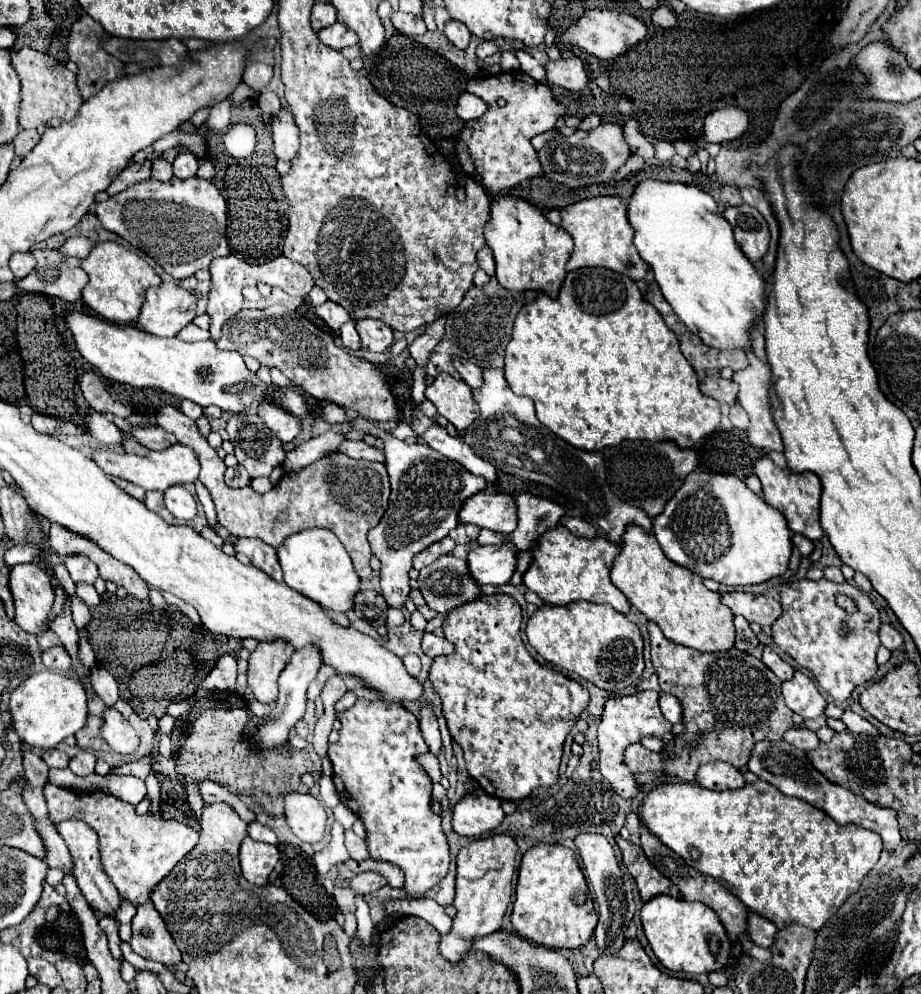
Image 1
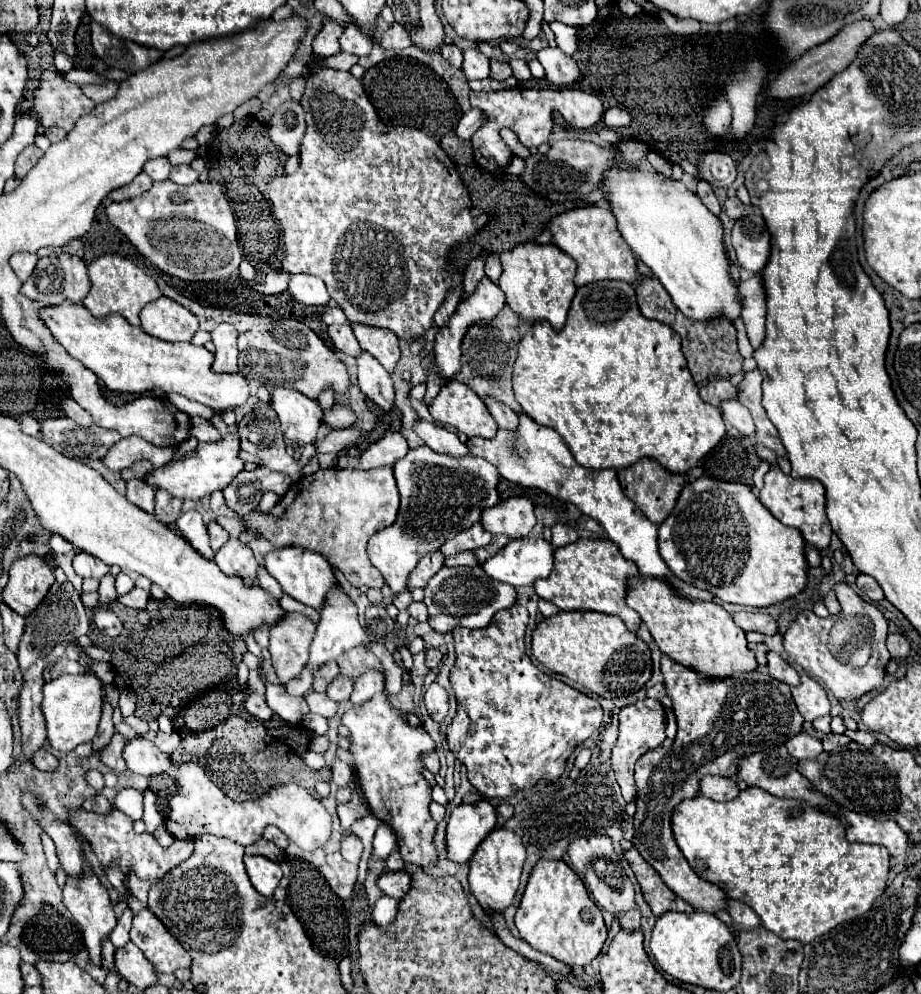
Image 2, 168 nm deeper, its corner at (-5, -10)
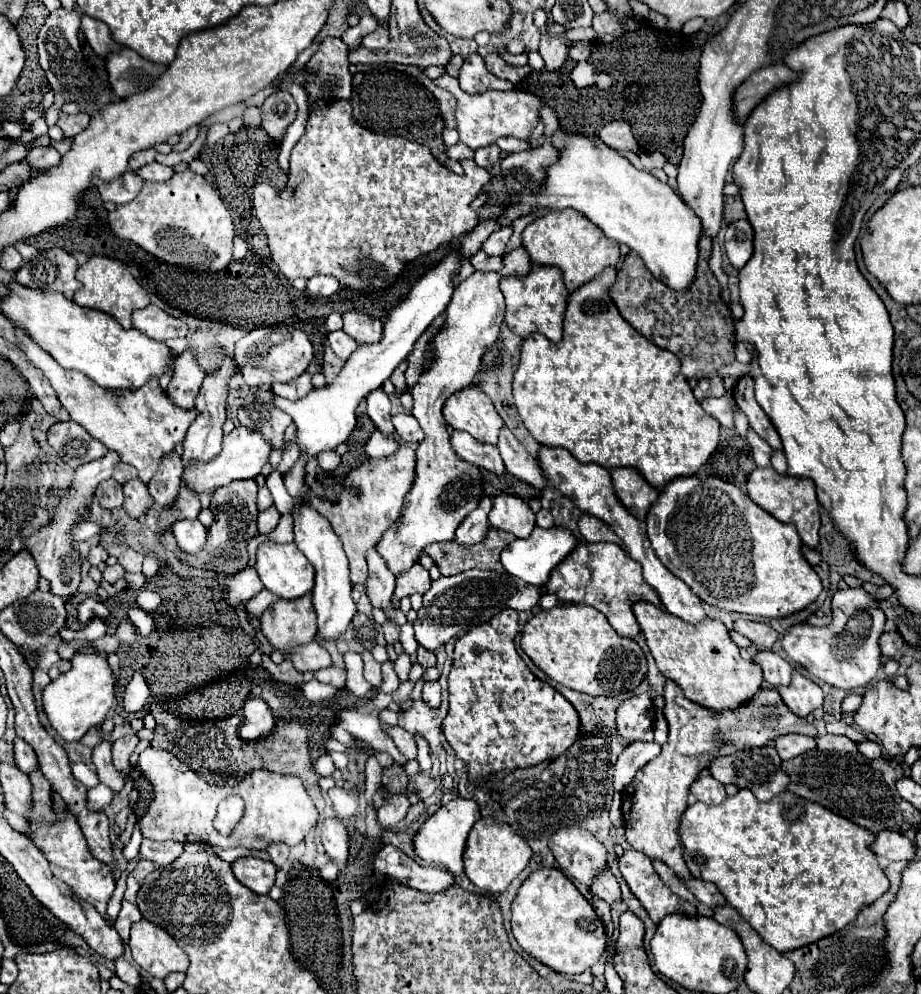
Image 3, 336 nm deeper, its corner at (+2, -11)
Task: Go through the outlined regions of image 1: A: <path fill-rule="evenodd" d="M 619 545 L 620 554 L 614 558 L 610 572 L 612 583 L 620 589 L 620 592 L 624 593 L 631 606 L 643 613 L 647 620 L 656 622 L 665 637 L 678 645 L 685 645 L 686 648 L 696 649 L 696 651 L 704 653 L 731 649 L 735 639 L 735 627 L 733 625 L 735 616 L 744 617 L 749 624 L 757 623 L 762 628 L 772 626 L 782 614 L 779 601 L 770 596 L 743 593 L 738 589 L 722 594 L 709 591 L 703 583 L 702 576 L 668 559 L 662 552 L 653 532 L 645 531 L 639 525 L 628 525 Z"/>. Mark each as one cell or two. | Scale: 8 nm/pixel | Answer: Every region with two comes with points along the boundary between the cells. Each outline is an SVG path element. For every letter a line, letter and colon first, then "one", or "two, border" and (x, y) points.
A: two, border (721, 594), (720, 599), (735, 615)

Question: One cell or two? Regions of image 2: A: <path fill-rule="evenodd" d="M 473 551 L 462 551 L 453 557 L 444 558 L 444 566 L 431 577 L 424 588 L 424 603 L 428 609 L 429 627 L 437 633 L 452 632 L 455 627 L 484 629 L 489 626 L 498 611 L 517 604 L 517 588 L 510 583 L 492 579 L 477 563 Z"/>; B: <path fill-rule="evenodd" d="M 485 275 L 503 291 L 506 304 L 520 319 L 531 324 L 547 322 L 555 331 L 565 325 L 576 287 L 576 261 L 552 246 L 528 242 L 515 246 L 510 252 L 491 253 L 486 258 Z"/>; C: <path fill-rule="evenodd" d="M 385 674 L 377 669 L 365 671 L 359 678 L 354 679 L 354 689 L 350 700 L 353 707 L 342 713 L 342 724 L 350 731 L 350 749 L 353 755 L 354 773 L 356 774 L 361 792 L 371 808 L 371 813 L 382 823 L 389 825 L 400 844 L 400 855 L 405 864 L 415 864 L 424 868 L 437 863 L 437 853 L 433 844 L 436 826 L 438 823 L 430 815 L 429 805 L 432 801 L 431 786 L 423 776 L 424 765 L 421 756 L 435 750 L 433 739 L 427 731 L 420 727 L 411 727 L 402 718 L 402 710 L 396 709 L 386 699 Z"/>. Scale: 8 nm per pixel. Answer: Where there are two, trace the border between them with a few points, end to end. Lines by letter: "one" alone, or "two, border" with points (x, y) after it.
A: two, border (478, 565), (460, 565), (443, 566)
B: two, border (500, 254), (499, 259), (502, 273), (496, 281)
C: two, border (384, 692), (375, 692), (362, 703), (353, 706)

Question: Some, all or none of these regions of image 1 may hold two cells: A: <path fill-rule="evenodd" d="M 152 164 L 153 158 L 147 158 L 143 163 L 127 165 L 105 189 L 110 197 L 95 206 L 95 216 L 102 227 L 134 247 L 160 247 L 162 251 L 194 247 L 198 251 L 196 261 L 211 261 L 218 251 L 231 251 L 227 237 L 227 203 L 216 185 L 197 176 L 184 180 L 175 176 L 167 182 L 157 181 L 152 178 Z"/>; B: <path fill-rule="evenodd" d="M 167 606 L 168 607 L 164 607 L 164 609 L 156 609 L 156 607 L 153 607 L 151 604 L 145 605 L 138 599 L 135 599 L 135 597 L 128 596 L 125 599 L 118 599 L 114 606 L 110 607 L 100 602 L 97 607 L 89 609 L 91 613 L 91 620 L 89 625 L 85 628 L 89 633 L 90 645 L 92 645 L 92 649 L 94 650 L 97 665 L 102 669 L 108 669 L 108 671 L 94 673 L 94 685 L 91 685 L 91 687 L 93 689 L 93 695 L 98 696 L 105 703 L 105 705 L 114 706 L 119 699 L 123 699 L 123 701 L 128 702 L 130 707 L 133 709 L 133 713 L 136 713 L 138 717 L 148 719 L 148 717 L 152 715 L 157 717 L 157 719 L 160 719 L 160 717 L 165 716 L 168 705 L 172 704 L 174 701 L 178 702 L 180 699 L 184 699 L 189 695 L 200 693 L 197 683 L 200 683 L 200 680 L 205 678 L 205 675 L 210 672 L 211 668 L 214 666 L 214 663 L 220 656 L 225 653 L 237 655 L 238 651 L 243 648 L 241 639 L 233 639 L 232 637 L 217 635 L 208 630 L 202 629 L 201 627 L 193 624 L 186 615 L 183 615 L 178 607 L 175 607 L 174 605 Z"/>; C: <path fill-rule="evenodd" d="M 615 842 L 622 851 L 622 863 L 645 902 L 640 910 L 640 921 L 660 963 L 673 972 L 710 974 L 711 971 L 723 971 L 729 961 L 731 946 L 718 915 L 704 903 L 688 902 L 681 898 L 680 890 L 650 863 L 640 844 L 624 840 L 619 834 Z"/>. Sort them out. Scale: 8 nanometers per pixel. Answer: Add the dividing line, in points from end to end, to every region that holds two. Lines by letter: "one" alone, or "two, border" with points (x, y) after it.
A: two, border (151, 178), (140, 180), (110, 196)
B: two, border (109, 670), (118, 685), (119, 698)
C: two, border (680, 898), (669, 894), (656, 894), (644, 901)

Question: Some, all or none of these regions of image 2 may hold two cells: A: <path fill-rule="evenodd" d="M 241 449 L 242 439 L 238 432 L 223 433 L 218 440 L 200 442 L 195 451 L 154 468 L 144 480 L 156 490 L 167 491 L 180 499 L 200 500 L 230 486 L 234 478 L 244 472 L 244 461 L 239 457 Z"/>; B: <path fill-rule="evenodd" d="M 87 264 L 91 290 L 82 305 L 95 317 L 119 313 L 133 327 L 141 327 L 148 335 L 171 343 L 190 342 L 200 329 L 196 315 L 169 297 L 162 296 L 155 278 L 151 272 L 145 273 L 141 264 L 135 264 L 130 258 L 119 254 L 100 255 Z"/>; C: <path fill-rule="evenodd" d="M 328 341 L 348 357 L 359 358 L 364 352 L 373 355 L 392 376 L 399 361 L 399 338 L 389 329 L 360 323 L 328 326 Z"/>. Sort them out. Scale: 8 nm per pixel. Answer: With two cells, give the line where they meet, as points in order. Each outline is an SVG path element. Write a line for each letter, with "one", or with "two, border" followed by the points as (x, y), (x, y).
A: one
B: two, border (162, 296), (149, 302), (140, 311), (139, 321), (141, 326)
C: two, border (351, 324), (352, 333), (363, 352)

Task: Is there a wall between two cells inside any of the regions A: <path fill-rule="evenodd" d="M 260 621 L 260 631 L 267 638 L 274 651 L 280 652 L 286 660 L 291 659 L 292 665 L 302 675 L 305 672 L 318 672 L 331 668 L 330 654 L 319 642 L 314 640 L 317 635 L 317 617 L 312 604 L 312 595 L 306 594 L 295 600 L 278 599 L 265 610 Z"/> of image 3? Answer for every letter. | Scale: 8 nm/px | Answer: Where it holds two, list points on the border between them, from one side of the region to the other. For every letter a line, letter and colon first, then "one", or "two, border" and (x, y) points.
A: two, border (313, 640), (300, 644), (290, 654), (291, 658)

